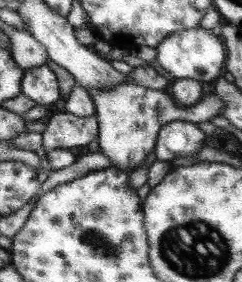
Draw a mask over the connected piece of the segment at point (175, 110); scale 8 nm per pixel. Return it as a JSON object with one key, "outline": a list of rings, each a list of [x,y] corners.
{"outline":[[[127,78],[123,82],[115,83],[110,87],[91,87],[88,90],[94,104],[94,116],[97,120],[98,134],[97,143],[100,153],[111,162],[111,167],[119,170],[128,171],[129,169],[137,169],[139,164],[145,160],[146,156],[153,151],[155,140],[159,128],[167,122],[185,121],[192,124],[201,124],[201,122],[210,122],[210,119],[221,115],[217,112],[222,111],[222,102],[214,93],[207,93],[205,97],[200,98],[195,104],[188,107],[179,106],[170,96],[161,90],[150,89],[141,86],[139,83],[130,81]]]}

